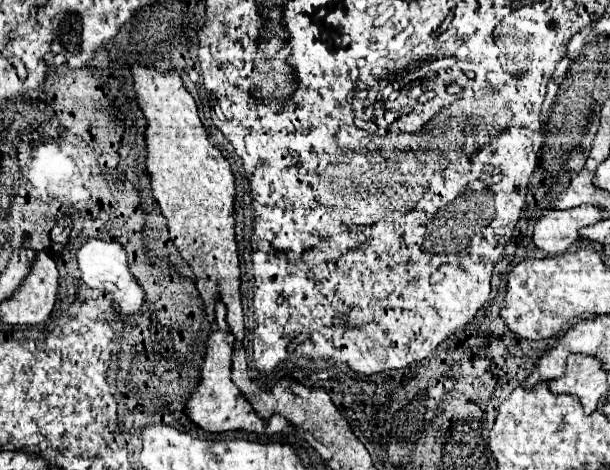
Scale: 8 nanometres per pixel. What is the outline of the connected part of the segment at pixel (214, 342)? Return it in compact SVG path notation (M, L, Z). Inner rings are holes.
M222 301L216 303L216 329L208 335L206 341L206 355L204 355L204 363L202 363L202 373L200 373L200 383L196 385L196 389L190 393L190 399L186 401L186 409L188 409L188 417L192 419L192 423L196 423L200 429L208 431L208 433L224 433L224 431L252 431L252 433L266 433L266 435L274 435L274 433L294 433L294 427L290 421L286 421L282 415L274 415L270 419L260 419L250 403L246 403L246 399L240 395L238 387L232 383L230 379L230 371L232 371L232 337L228 335L230 329L224 321L226 315L226 307Z

